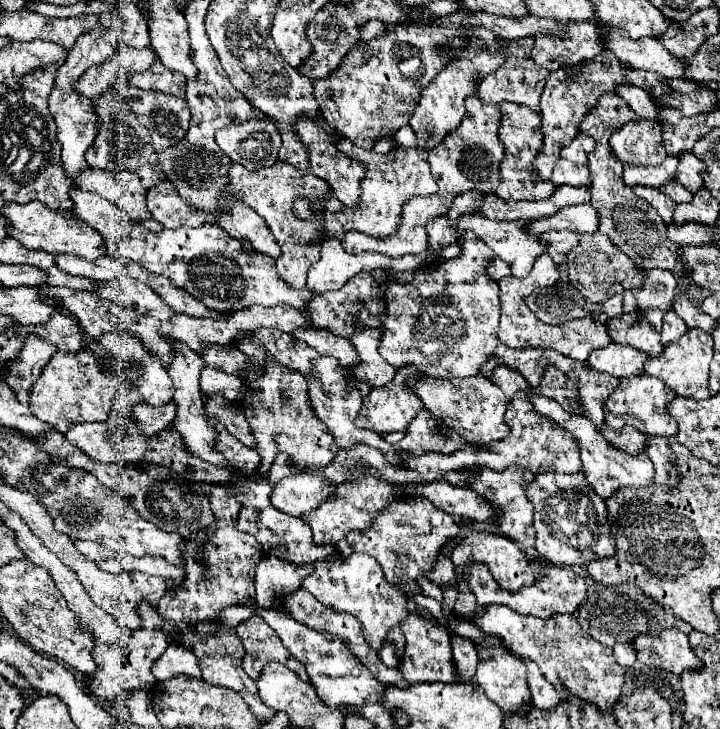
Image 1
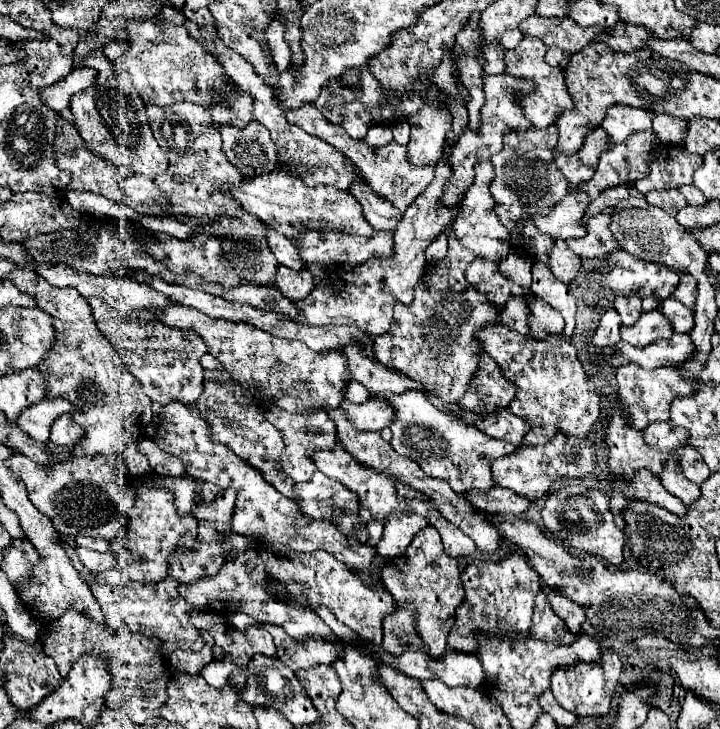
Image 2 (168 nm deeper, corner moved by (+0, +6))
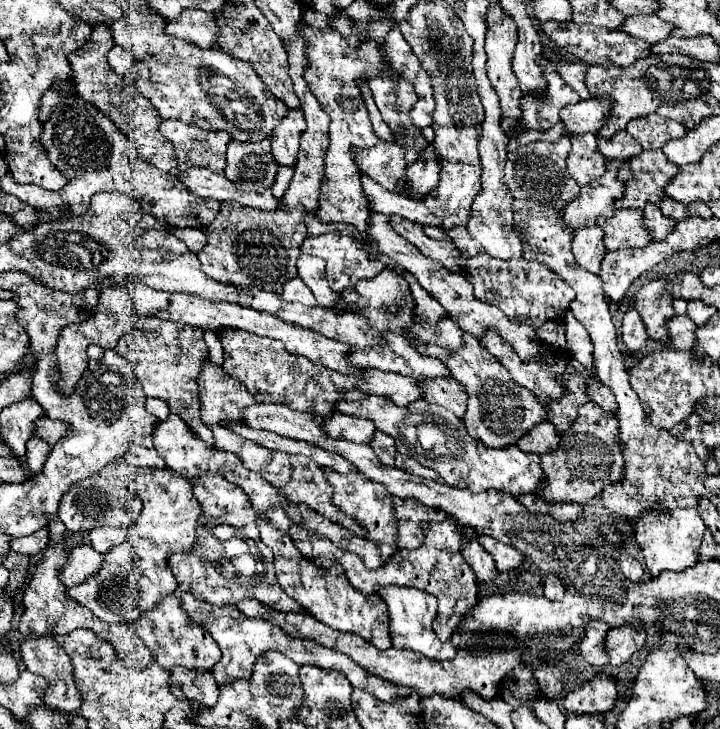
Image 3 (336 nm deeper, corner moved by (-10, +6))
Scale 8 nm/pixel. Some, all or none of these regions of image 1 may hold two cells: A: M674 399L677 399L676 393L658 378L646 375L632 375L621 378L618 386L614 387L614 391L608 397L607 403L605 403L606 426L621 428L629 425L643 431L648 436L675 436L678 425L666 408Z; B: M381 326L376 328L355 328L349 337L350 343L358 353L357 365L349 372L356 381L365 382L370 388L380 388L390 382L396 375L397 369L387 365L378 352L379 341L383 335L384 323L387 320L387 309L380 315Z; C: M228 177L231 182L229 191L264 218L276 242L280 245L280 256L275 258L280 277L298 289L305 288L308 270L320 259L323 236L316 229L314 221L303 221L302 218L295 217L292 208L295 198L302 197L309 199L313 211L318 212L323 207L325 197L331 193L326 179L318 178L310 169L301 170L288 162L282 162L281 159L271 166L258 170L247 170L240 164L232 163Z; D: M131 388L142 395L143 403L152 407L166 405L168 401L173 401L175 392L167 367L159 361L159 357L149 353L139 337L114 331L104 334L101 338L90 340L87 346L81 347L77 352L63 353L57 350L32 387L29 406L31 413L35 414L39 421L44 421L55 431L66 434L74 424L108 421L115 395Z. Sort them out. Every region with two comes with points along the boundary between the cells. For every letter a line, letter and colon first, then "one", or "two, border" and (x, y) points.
A: one
B: one
C: one
D: one

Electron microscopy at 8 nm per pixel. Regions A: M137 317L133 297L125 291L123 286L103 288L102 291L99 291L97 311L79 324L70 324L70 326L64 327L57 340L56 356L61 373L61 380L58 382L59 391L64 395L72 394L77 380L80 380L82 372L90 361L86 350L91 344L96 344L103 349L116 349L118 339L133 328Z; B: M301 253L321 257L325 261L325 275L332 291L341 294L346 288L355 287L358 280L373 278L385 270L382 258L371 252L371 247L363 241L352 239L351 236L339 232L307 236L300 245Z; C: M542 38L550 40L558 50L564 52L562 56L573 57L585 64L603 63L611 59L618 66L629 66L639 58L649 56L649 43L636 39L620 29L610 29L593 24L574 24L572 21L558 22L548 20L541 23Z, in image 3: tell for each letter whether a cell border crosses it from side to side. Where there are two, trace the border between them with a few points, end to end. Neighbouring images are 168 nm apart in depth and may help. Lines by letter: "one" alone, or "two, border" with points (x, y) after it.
A: one
B: one
C: one

